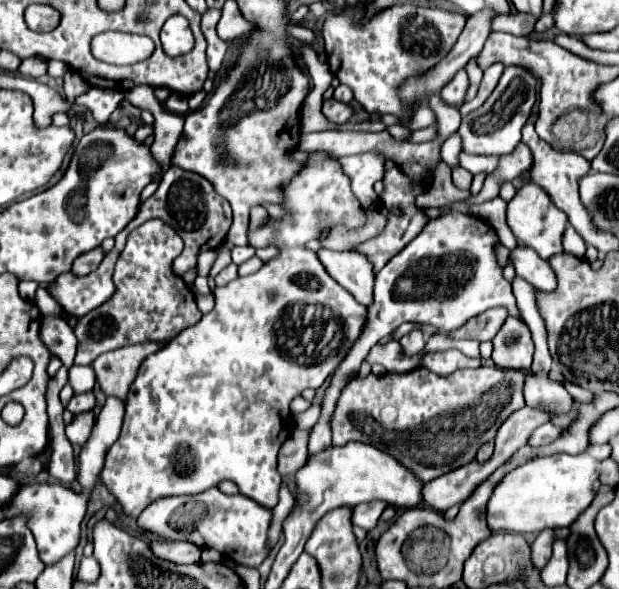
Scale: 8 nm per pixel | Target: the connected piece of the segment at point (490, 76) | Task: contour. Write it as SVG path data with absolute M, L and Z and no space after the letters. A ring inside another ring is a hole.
M493 63L491 67L485 69L485 73L483 73L483 81L481 81L479 91L477 91L477 97L475 97L473 101L465 103L465 105L459 109L463 117L465 117L467 113L471 113L473 109L477 109L477 107L483 105L483 101L489 97L489 93L493 91L493 87L499 83L499 79L501 79L501 75L503 75L503 69L505 69L503 63Z

